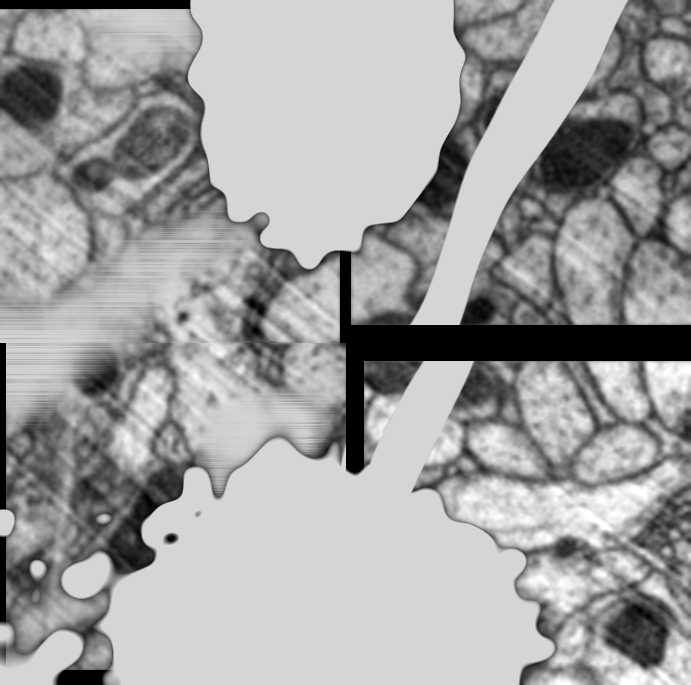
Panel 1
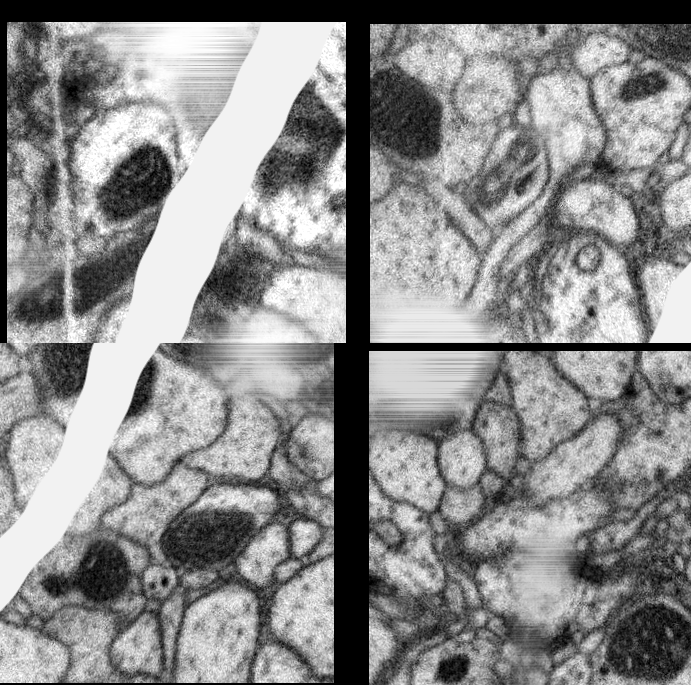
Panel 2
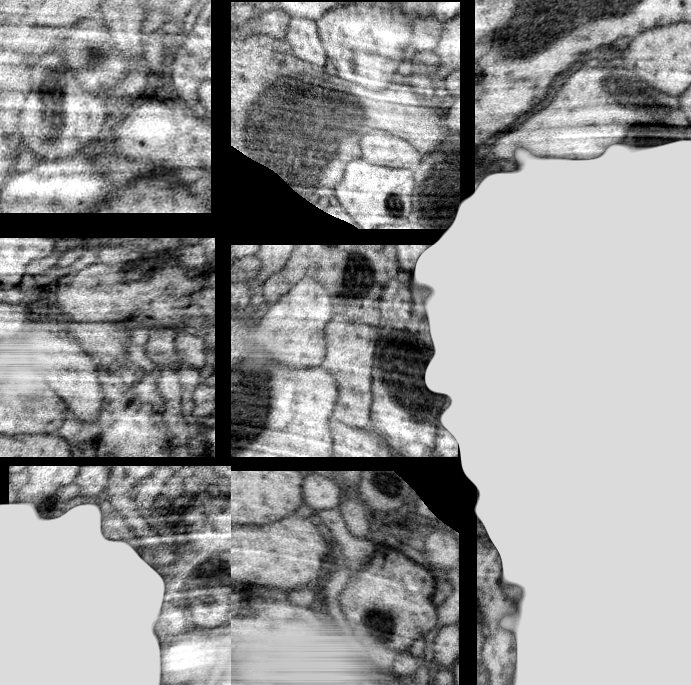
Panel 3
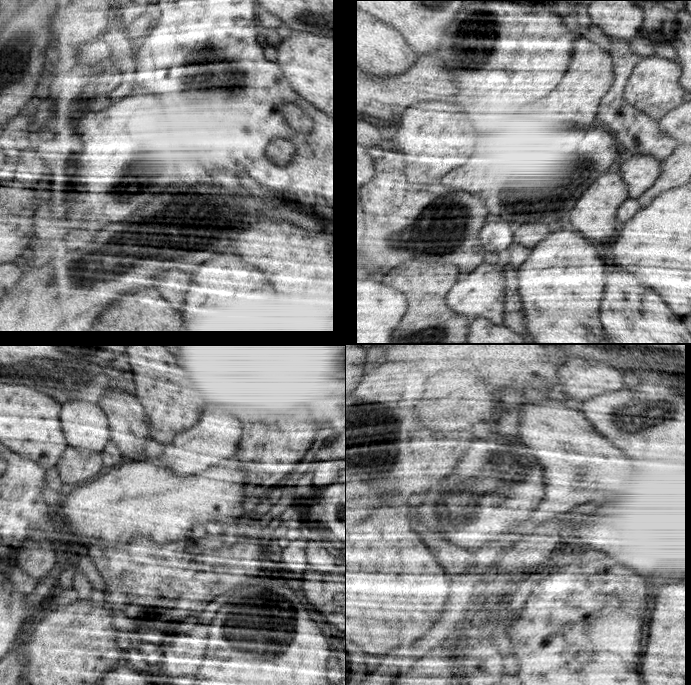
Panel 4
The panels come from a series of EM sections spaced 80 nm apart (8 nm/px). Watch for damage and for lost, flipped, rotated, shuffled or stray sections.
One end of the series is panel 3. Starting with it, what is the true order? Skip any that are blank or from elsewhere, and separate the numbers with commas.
3, 2, 4, 1

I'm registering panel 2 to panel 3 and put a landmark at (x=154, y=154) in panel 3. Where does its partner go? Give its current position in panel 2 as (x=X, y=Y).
(x=589, y=186)

